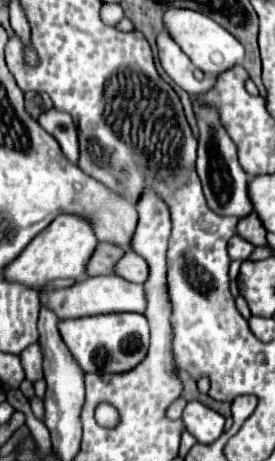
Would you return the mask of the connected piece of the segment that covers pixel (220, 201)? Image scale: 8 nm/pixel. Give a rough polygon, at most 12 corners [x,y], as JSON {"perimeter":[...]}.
{"perimeter":[[196,107],[196,171],[222,217],[248,217],[248,175],[214,109]]}

